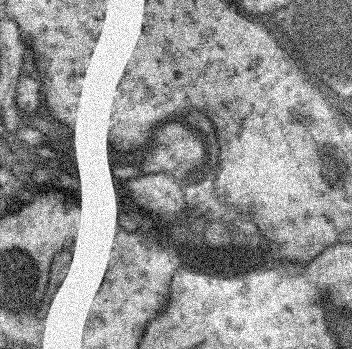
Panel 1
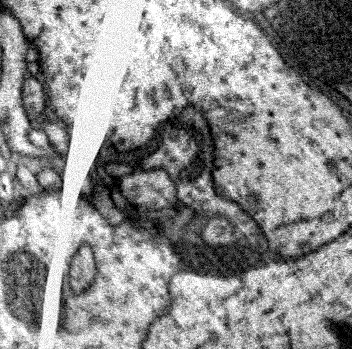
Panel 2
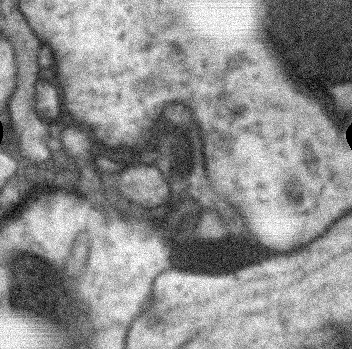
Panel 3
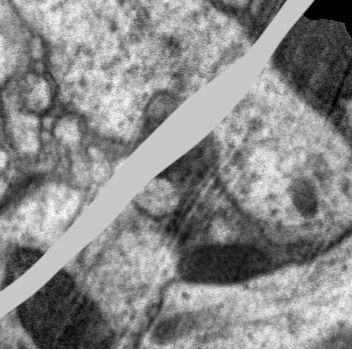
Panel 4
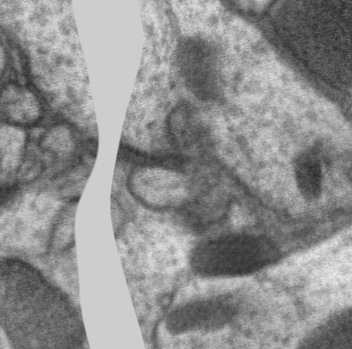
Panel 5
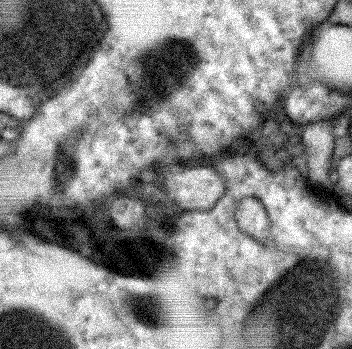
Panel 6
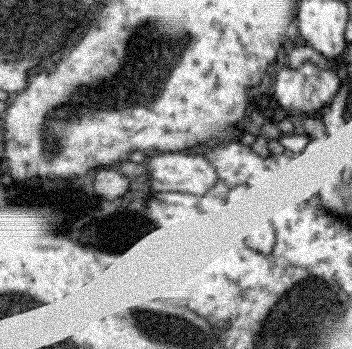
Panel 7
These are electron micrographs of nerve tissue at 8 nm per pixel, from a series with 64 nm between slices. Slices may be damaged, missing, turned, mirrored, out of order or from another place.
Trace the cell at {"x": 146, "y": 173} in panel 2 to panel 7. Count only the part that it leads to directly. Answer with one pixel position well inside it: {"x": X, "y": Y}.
{"x": 177, "y": 172}

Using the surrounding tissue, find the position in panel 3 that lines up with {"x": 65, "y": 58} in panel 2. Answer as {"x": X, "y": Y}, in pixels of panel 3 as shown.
{"x": 79, "y": 62}

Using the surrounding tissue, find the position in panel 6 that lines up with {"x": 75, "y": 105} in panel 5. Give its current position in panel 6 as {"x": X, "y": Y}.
{"x": 256, "y": 103}

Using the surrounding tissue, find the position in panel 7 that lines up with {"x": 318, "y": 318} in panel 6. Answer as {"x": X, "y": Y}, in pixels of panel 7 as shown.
{"x": 322, "y": 326}

